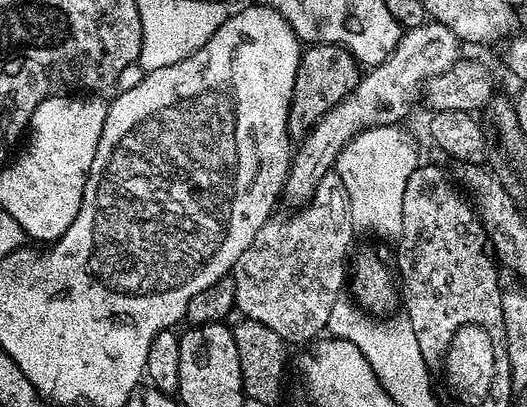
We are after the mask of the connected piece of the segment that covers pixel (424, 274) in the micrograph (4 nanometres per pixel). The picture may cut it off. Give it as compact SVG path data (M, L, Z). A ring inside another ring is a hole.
M425 164L418 165L410 172L402 198L402 228L398 237L400 247L396 250L396 262L394 261L402 283L402 310L414 328L422 359L429 368L439 367L443 363L444 354L452 342L448 326L453 326L457 331L464 326L480 326L483 329L499 326L498 336L504 331L502 285L500 286L500 278L496 275L498 263L490 244L482 244L480 240L480 217L475 214L474 222L470 222L470 211L474 209L471 201L461 193L449 175L448 178L438 167Z

